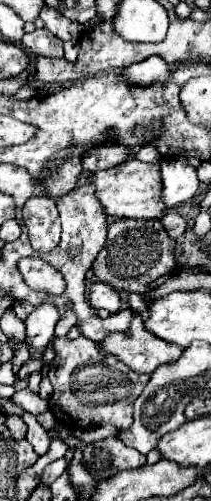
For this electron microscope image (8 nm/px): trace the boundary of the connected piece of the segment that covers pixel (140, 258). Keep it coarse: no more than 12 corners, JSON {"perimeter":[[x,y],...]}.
{"perimeter":[[115,219],[95,277],[145,295],[175,271],[159,219]]}

